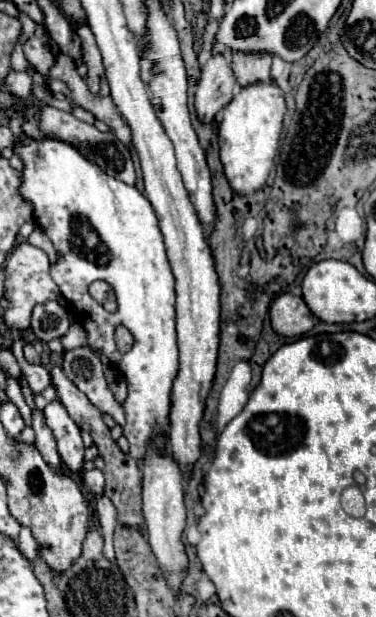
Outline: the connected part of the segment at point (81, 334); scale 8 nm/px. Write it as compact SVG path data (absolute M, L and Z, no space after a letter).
M77 322L69 328L69 334L65 336L65 350L73 350L73 348L79 348L79 346L85 346L87 344L87 334L83 330L83 326L79 326Z

